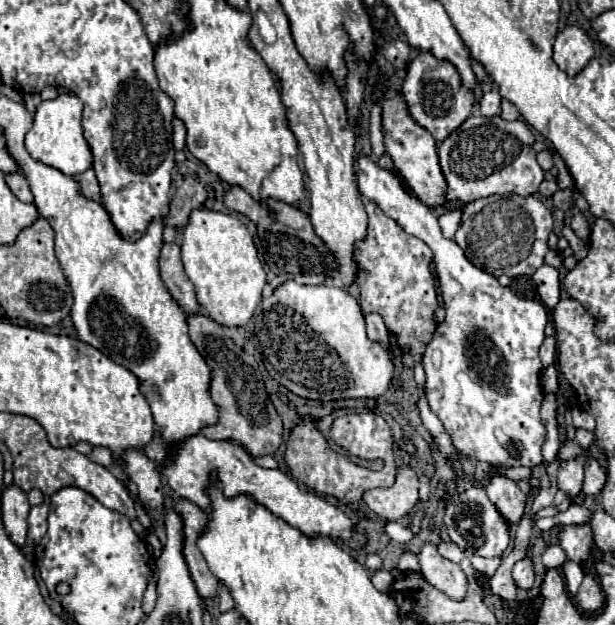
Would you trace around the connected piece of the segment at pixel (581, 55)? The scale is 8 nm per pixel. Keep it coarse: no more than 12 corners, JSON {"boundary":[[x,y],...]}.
{"boundary":[[576,26],[558,32],[554,62],[576,76],[594,58],[594,44]]}

